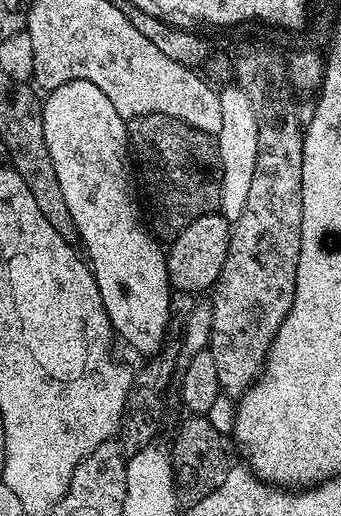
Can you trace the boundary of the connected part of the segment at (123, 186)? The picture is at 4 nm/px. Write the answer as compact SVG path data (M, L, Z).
M84 79L69 81L49 90L42 101L42 118L44 143L48 143L52 167L56 167L56 179L60 179L60 191L64 191L64 203L68 203L85 260L94 272L110 328L117 336L119 333L136 352L153 355L168 336L166 328L172 320L172 286L166 270L166 249L158 246L159 238L148 228L143 210L138 210L140 197L137 192L134 194L136 177L132 172L132 153L128 148L127 118L112 107L112 99L108 99L96 83L88 83Z

